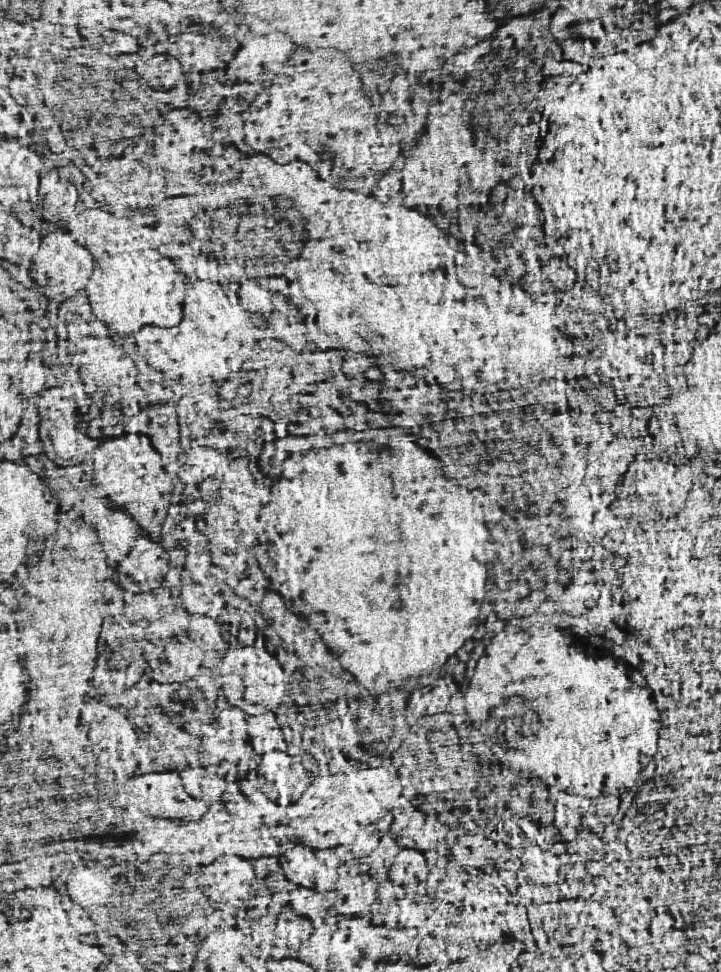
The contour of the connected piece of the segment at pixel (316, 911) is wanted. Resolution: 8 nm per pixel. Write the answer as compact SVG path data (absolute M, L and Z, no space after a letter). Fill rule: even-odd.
M294 888L292 892L288 892L288 906L296 910L296 914L300 914L302 918L308 918L308 922L312 924L322 922L326 916L326 908L320 894L308 888Z

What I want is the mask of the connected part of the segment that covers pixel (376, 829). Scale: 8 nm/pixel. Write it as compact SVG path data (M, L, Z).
M392 812L380 814L380 818L376 818L376 822L368 824L360 834L356 834L356 838L352 840L352 850L356 854L368 854L376 846L376 842L388 832L390 822L392 822Z

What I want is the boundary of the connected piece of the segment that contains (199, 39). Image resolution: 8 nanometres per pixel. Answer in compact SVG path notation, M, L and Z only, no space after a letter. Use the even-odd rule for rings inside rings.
M194 32L168 34L168 38L160 40L160 42L154 42L154 44L148 44L148 46L142 50L142 54L140 54L140 64L134 68L134 72L136 72L136 76L138 76L140 80L142 80L142 64L144 64L148 58L156 56L156 54L170 54L170 56L178 58L180 64L182 64L184 78L182 78L182 82L176 84L176 88L172 88L172 90L168 90L168 92L158 92L158 90L154 90L154 88L150 88L150 86L146 86L144 92L146 92L152 100L156 100L156 102L160 102L160 104L174 104L174 106L176 106L176 104L184 104L184 102L198 90L198 86L202 84L202 74L208 72L208 70L214 66L214 62L216 62L216 50L214 50L210 38L200 36L200 34L194 34Z

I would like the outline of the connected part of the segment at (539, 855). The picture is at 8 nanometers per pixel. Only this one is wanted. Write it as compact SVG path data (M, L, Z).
M538 846L524 850L520 864L528 880L534 882L536 886L552 886L566 878L566 870L558 862L558 858Z

